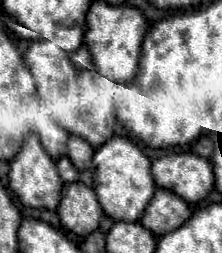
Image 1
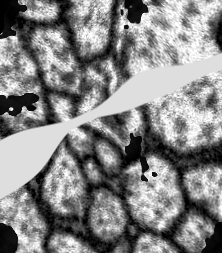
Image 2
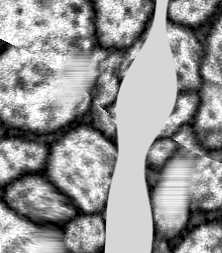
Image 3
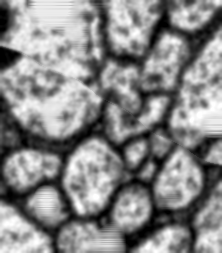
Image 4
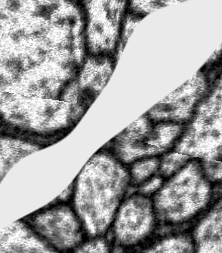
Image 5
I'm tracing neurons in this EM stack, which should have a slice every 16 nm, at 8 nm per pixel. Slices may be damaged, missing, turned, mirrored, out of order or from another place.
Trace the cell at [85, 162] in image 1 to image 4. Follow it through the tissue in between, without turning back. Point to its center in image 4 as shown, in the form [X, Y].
[134, 153]

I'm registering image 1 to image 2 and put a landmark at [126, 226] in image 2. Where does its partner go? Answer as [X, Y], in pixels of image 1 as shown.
[99, 220]

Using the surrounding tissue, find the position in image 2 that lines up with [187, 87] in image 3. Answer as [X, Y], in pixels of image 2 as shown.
[58, 88]

